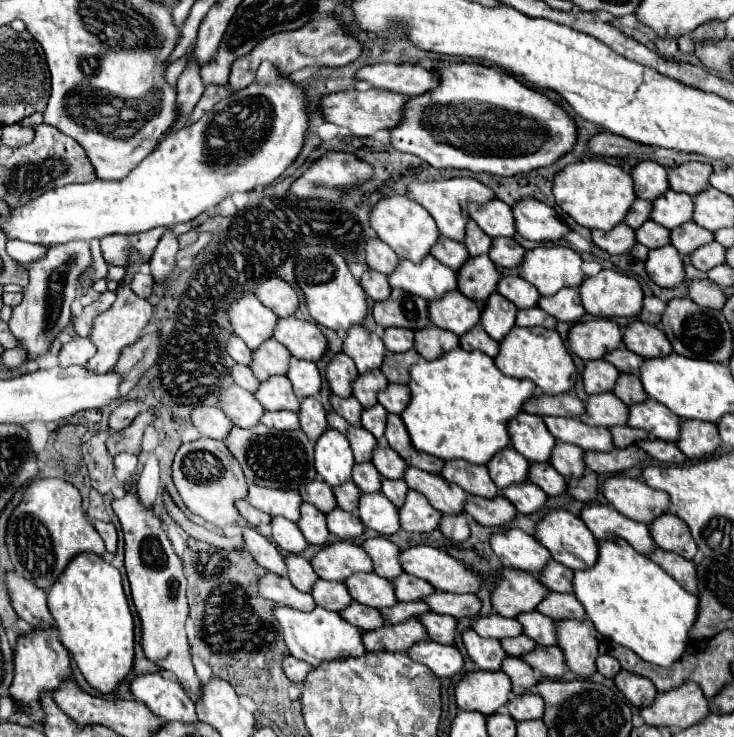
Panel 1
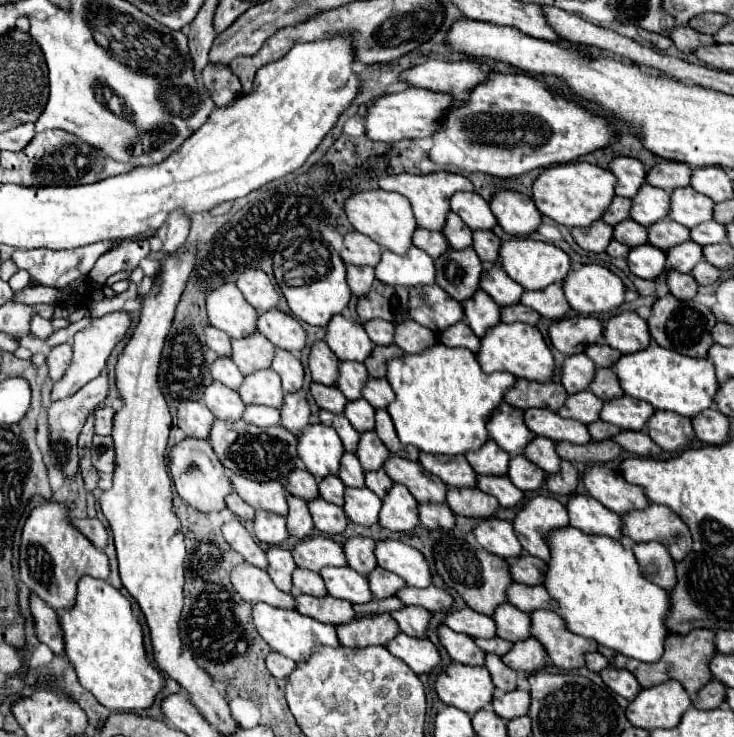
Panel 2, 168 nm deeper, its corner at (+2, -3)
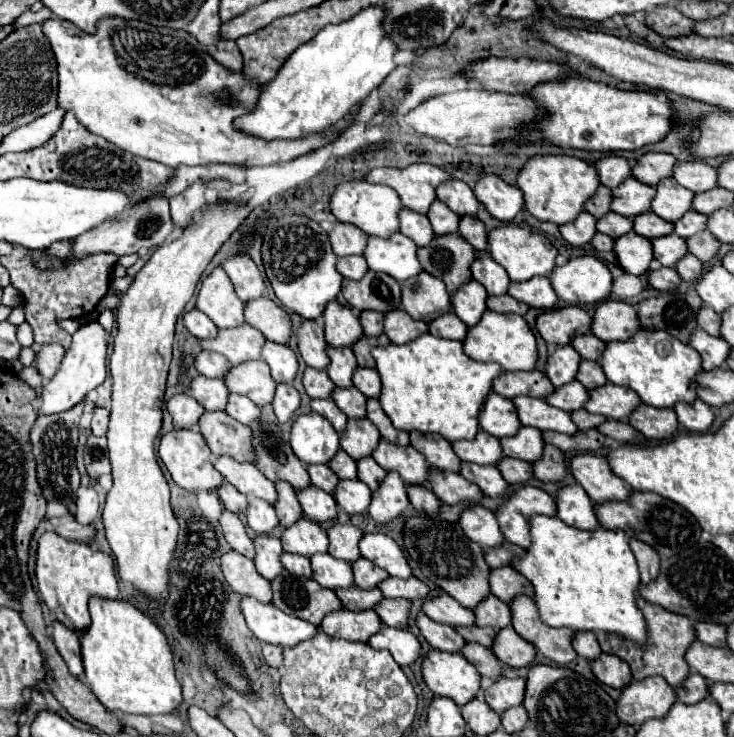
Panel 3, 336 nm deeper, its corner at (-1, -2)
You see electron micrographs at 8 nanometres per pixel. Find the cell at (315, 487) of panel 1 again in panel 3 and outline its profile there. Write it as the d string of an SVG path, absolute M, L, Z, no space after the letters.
M259 420L251 424L253 434L257 434L257 462L255 466L271 482L289 482L293 488L301 490L311 486L307 468L293 454L289 444L289 432L281 430L279 424Z

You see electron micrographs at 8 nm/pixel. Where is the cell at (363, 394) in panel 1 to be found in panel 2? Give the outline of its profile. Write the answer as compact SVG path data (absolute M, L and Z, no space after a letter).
M338 363L338 379L336 385L344 393L348 401L362 397L362 387L368 379L368 371L364 363Z

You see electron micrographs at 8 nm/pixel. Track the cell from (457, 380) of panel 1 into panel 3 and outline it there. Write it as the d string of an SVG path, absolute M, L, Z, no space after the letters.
M431 334L419 336L409 344L371 350L377 372L383 382L379 396L381 408L397 430L439 434L449 442L473 440L479 432L479 410L491 392L493 380L501 376L495 362L473 362L457 340L445 340Z

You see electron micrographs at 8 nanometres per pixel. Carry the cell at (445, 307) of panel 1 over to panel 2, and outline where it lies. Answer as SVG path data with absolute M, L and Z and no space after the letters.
M438 285L410 287L408 291L412 321L438 333L464 319L462 305L456 299L450 299L450 295L446 295Z

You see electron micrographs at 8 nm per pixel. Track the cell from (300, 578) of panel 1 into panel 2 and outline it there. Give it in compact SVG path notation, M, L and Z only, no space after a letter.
M274 545L266 551L266 557L268 557L266 573L270 575L270 579L274 581L274 585L280 591L290 593L292 591L292 571L296 569L296 563L294 563L290 551L280 549L278 545Z

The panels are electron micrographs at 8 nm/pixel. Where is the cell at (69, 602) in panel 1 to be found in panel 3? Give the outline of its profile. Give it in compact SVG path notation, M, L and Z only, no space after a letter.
M91 596L89 598L89 612L91 612L91 624L81 632L81 658L83 658L83 668L85 668L85 682L91 686L93 694L97 696L97 700L109 708L109 710L121 710L125 714L169 714L171 710L175 710L179 706L179 702L183 700L181 696L181 686L175 678L175 670L173 670L173 656L171 656L171 648L167 644L165 634L155 626L155 622L151 618L147 618L141 610L137 610L133 604L129 604L127 600L107 600L101 596Z

